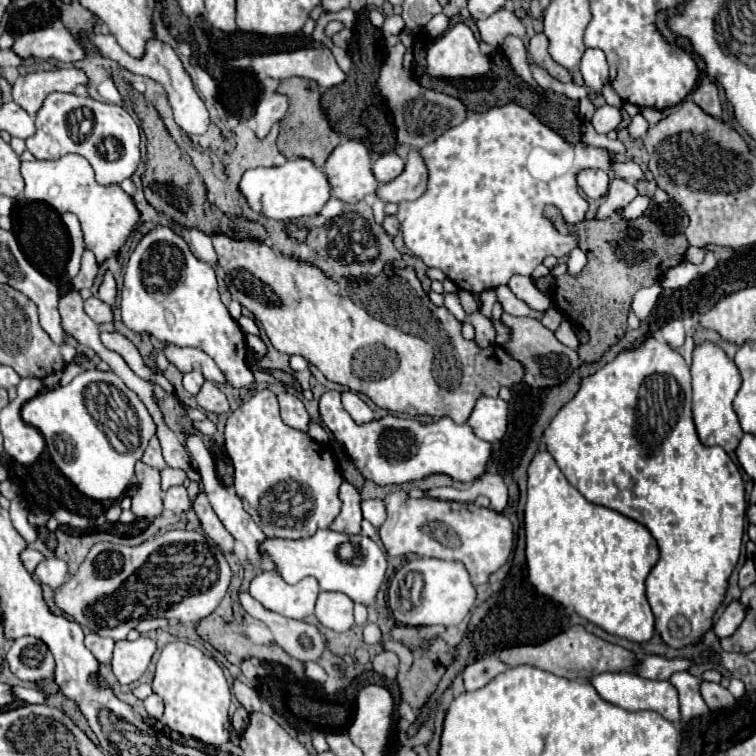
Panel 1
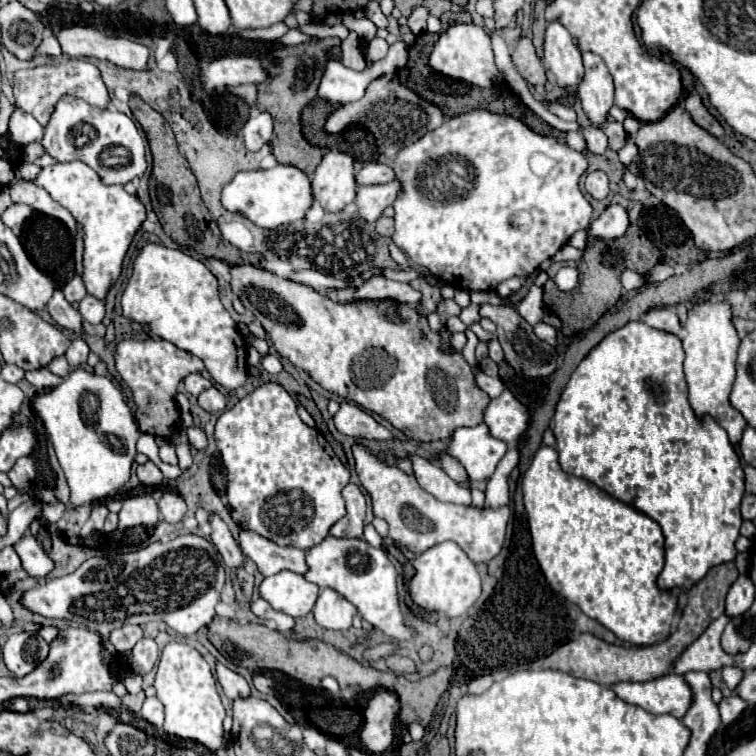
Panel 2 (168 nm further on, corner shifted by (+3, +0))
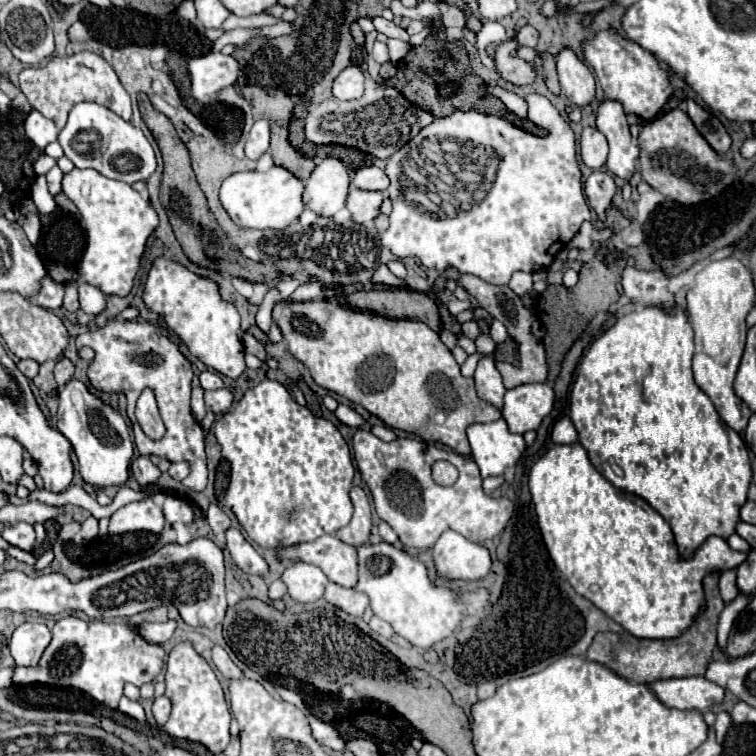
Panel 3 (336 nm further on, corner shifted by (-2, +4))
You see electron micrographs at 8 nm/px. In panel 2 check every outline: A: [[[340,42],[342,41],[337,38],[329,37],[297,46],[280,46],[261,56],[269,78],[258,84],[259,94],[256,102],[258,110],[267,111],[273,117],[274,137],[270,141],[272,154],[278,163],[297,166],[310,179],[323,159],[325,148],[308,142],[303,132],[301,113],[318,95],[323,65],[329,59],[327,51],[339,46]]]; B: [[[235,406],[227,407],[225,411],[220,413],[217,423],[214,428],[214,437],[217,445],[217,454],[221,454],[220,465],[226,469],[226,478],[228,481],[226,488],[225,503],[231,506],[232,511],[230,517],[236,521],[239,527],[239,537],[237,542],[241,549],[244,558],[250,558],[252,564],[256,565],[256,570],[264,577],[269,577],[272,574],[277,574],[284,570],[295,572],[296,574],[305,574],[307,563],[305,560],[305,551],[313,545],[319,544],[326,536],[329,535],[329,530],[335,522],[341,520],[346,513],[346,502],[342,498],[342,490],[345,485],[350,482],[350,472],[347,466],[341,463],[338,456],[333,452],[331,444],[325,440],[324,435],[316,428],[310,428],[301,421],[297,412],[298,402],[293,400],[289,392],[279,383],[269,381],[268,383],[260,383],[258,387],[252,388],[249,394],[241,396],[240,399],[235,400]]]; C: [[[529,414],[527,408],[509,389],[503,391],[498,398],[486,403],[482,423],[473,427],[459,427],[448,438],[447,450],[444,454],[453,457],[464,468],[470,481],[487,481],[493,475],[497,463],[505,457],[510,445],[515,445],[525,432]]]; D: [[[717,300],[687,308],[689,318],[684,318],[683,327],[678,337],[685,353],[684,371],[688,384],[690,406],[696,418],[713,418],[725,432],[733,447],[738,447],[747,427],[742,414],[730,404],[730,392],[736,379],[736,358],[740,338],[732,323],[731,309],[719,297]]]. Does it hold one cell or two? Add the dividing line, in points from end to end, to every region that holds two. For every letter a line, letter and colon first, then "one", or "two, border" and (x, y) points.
A: one
B: two, border (238, 525), (240, 523), (253, 529), (280, 545), (294, 545), (304, 551)
C: two, border (482, 423), (491, 435), (509, 445)
D: one

